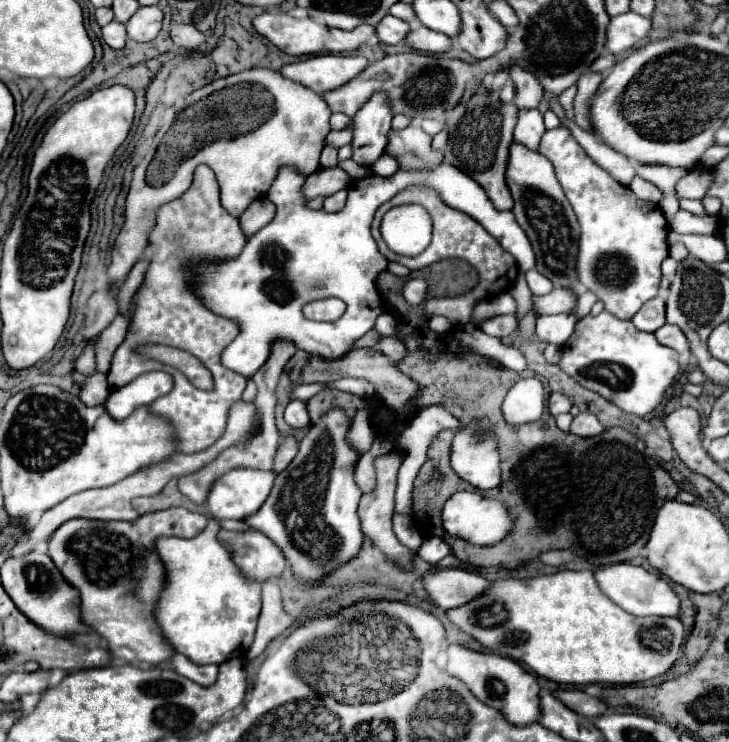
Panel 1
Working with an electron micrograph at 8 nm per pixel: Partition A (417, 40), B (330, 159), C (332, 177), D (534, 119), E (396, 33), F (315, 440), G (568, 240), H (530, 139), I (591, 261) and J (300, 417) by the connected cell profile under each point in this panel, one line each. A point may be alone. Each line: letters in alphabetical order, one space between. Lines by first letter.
A
B
C
D H
E
F
G
I
J

